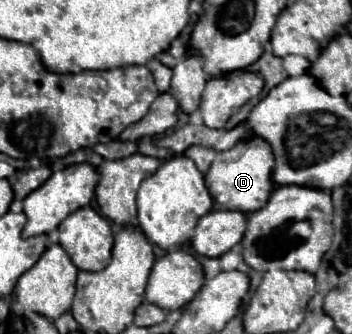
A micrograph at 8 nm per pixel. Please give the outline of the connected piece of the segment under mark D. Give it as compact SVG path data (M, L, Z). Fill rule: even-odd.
M260 138L240 140L234 148L220 152L204 176L208 192L214 198L214 208L238 210L244 214L260 210L266 204L266 198L270 196L270 190L272 190L272 182L270 182L272 164L274 164L272 154L266 142Z

